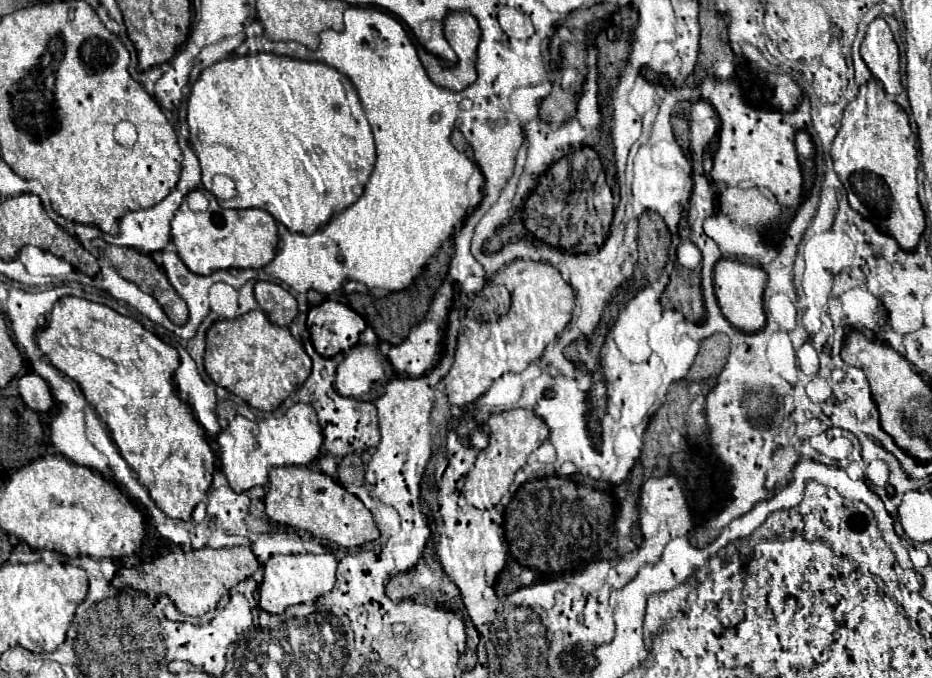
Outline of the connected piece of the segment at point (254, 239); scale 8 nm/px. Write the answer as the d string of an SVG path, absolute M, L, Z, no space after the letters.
M182 203L180 211L172 217L170 231L178 259L196 275L210 275L220 269L262 269L276 257L276 227L264 209L194 213Z

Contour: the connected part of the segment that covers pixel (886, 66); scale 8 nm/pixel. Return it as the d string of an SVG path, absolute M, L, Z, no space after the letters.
M882 17L874 19L862 37L860 57L866 63L872 77L882 81L884 91L896 97L902 91L900 71L898 71L898 49L892 39L890 27Z

